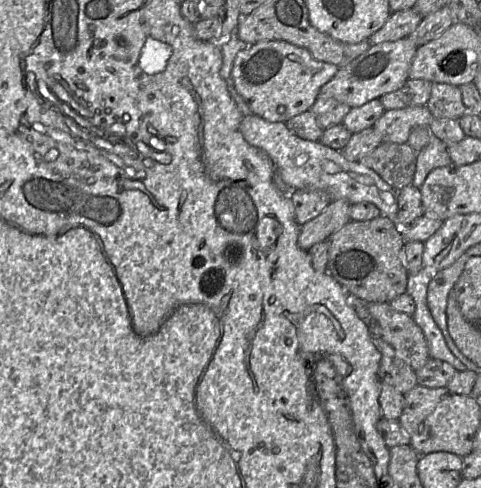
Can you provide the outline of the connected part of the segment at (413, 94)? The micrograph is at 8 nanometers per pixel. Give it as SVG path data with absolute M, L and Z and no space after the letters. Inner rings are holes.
M408 78L401 88L387 93L379 99L385 110L423 106L430 98L431 87L432 83L429 81Z

